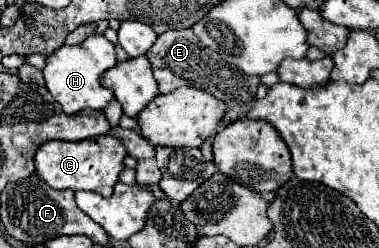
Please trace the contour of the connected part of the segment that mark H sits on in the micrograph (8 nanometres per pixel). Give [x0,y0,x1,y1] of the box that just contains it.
[43,36,117,114]

